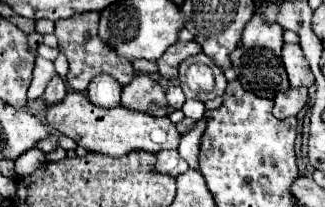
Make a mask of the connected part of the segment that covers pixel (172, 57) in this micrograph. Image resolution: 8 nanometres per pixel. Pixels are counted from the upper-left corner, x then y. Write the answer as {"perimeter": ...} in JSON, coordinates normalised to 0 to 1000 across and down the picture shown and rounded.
{"perimeter":[[[588,193],[588,203],[538,203],[532,222],[514,232],[514,251],[483,290],[489,309],[489,357],[502,377],[545,377],[545,329],[557,309],[557,290],[569,290],[575,271],[594,271],[618,251],[618,222]]]}

